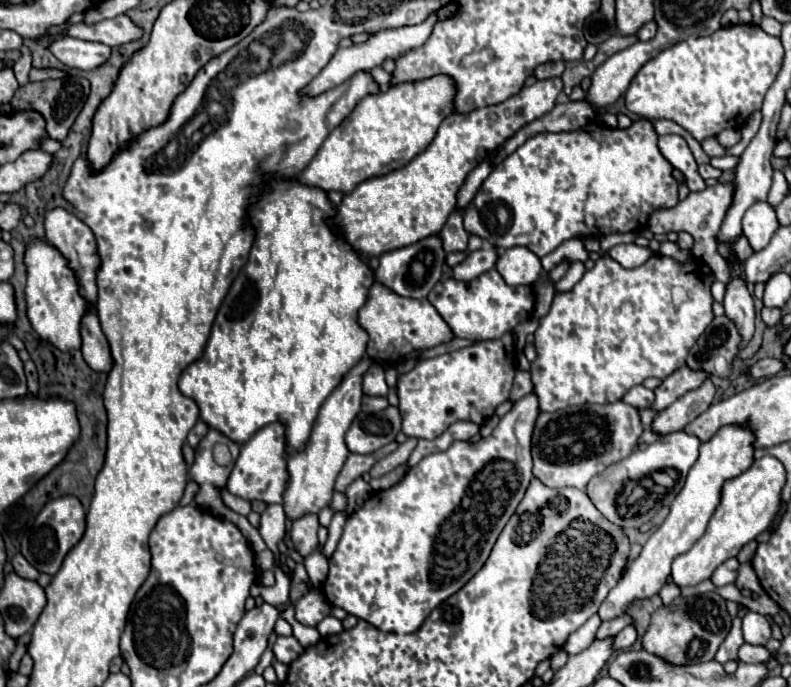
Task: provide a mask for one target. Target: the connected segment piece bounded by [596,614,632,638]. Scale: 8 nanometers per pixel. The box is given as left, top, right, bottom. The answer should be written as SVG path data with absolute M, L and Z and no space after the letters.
M626 614L626 616L620 616L620 618L612 618L612 620L606 620L606 622L602 622L602 626L600 626L600 630L598 630L598 634L596 634L596 638L606 638L608 634L612 634L612 636L616 636L624 626L628 626L632 622L632 618Z

